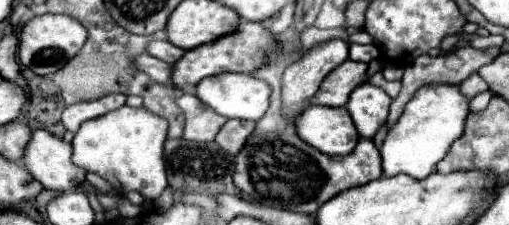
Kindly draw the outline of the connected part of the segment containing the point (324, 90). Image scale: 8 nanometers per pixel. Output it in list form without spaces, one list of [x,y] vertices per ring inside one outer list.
[[[347,59],[342,62],[328,78],[324,78],[320,90],[310,100],[310,104],[322,104],[322,106],[344,106],[348,102],[348,96],[354,88],[366,80],[368,64]]]

